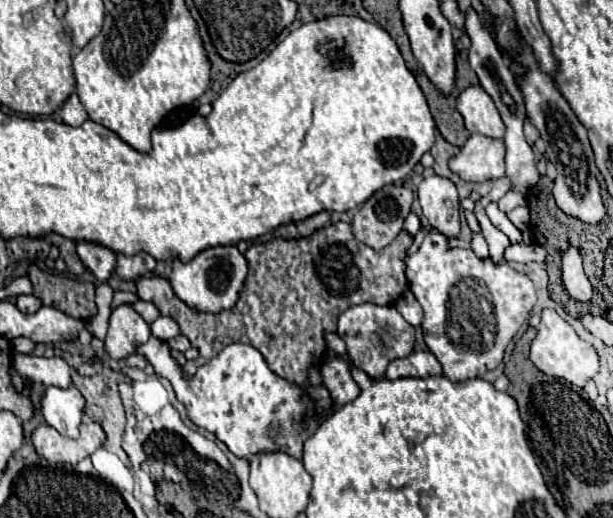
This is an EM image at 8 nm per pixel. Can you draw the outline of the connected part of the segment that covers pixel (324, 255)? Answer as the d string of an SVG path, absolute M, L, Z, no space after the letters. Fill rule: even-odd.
M346 222L332 224L330 230L318 230L300 240L274 238L264 244L256 242L244 254L250 272L240 300L232 310L220 314L204 314L186 306L174 294L166 278L138 278L136 288L140 300L152 302L162 316L174 318L180 326L180 332L194 348L200 350L196 360L184 364L186 376L192 376L198 366L212 360L226 344L244 342L262 352L272 372L302 386L308 396L316 400L318 410L324 412L334 404L328 390L324 386L310 386L306 380L306 370L324 358L326 342L322 332L336 332L338 316L350 306L364 302L378 306L394 304L408 286L404 276L404 256L410 244L412 236L402 230L394 244L380 252L358 248L358 240L354 240L350 224Z

